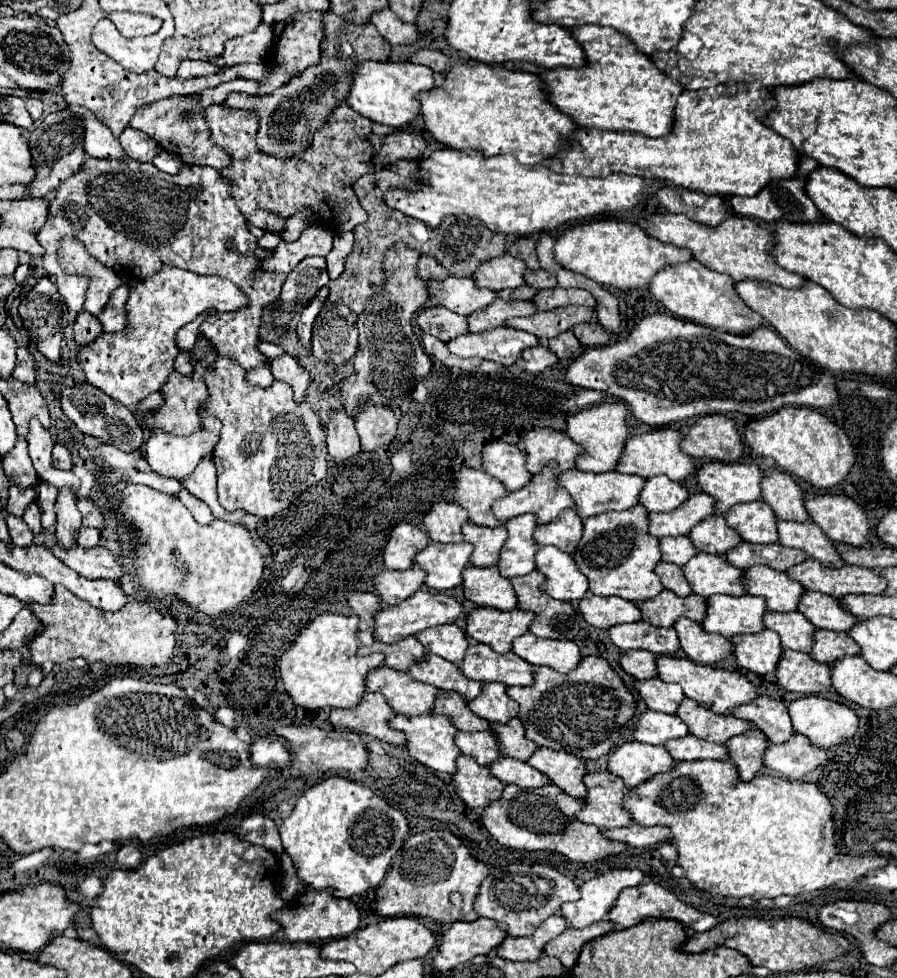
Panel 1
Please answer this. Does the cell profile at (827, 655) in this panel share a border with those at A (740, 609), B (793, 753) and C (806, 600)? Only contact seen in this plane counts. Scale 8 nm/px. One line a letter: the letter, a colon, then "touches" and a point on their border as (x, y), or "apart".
A: apart
B: apart
C: touches (831, 629)

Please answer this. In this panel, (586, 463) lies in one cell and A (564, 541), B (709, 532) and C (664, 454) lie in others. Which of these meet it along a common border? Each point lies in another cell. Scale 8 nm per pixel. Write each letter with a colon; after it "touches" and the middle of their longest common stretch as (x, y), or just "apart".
A: apart
B: apart
C: touches (623, 450)

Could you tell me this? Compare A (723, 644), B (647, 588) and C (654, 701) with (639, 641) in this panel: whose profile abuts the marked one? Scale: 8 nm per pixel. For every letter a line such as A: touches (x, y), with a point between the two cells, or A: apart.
A: touches (677, 636)
B: apart
C: apart

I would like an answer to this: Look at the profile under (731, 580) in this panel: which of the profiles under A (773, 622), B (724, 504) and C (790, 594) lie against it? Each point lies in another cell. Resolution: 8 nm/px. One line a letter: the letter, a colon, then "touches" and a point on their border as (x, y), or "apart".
A: apart
B: apart
C: touches (742, 582)

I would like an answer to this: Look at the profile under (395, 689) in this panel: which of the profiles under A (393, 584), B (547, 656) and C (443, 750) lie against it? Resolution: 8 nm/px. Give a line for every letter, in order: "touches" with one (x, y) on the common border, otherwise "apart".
A: apart
B: apart
C: touches (412, 715)

